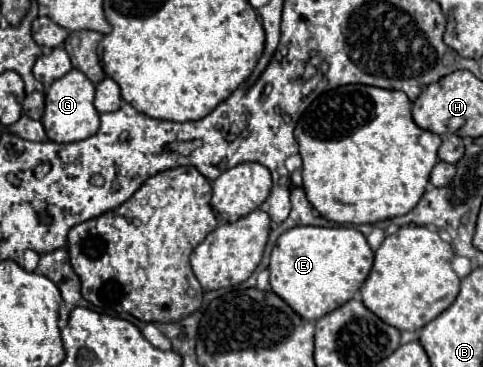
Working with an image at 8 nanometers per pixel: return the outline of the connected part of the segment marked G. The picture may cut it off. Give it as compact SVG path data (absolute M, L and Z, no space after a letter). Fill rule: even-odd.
M71 69L67 75L57 79L45 95L45 113L41 123L47 137L57 143L73 143L95 135L99 129L99 113L93 105L93 95L95 85L77 69Z

